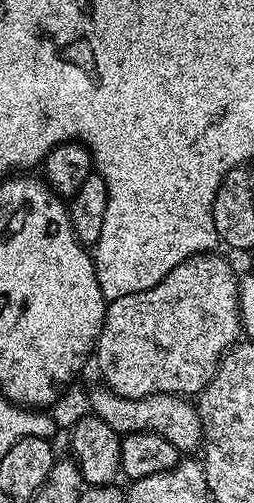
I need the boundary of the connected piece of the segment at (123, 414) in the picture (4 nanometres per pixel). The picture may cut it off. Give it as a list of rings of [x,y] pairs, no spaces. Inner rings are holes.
[[[101,389],[92,395],[90,411],[102,421],[106,421],[106,425],[110,425],[110,429],[114,429],[121,437],[135,431],[158,433],[158,437],[166,437],[166,441],[170,441],[170,445],[174,445],[174,449],[178,449],[181,453],[199,452],[204,442],[197,404],[183,395],[151,395],[141,399],[131,399]]]

